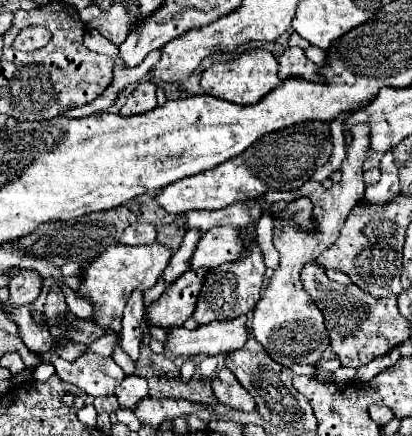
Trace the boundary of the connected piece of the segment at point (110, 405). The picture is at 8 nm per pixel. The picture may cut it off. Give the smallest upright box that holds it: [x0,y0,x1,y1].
[95,394,121,414]

